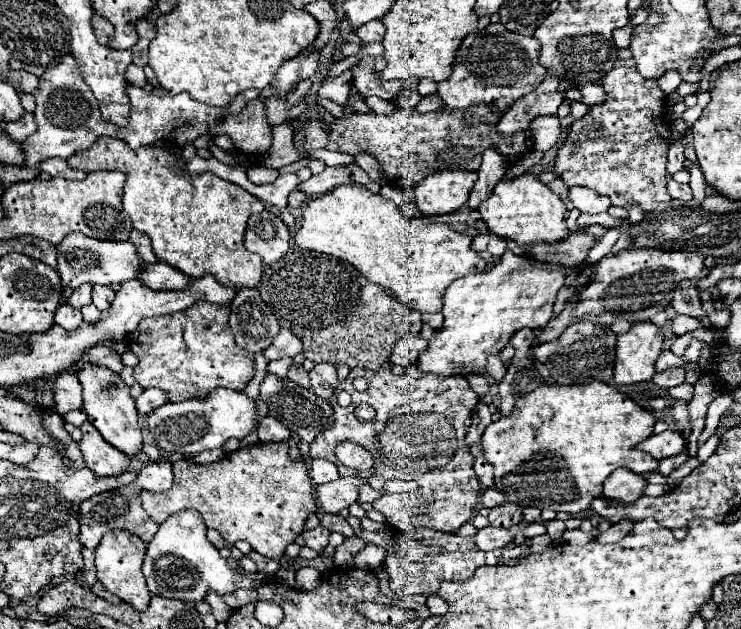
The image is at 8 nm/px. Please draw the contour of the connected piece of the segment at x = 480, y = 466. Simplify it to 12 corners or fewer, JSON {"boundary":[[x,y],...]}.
{"boundary":[[483,456],[475,460],[483,488],[493,486],[493,468]]}

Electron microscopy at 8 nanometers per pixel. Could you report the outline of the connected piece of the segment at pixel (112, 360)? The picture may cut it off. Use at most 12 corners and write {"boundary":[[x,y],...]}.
{"boundary":[[95,344],[87,348],[67,372],[79,372],[85,364],[99,364],[115,374],[123,370],[115,350]]}

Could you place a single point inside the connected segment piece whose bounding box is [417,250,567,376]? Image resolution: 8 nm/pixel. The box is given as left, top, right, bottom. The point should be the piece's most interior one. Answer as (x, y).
(482, 311)

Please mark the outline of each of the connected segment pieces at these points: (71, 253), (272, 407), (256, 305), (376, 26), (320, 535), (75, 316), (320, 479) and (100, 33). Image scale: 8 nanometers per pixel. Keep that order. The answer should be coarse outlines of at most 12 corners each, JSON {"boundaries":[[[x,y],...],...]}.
{"boundaries":[[[81,232],[57,246],[69,288],[119,284],[141,272],[131,242]],[[265,376],[269,416],[313,442],[331,424],[329,402]],[[255,288],[231,302],[235,344],[263,352],[281,330]],[[381,20],[359,28],[361,42],[379,42],[385,36]],[[327,528],[303,532],[305,546],[323,552],[327,546]],[[69,304],[55,312],[55,324],[75,330],[83,322],[81,312]],[[311,460],[315,484],[337,480],[337,466],[329,460]],[[94,12],[92,27],[98,42],[110,47],[112,24]]]}

